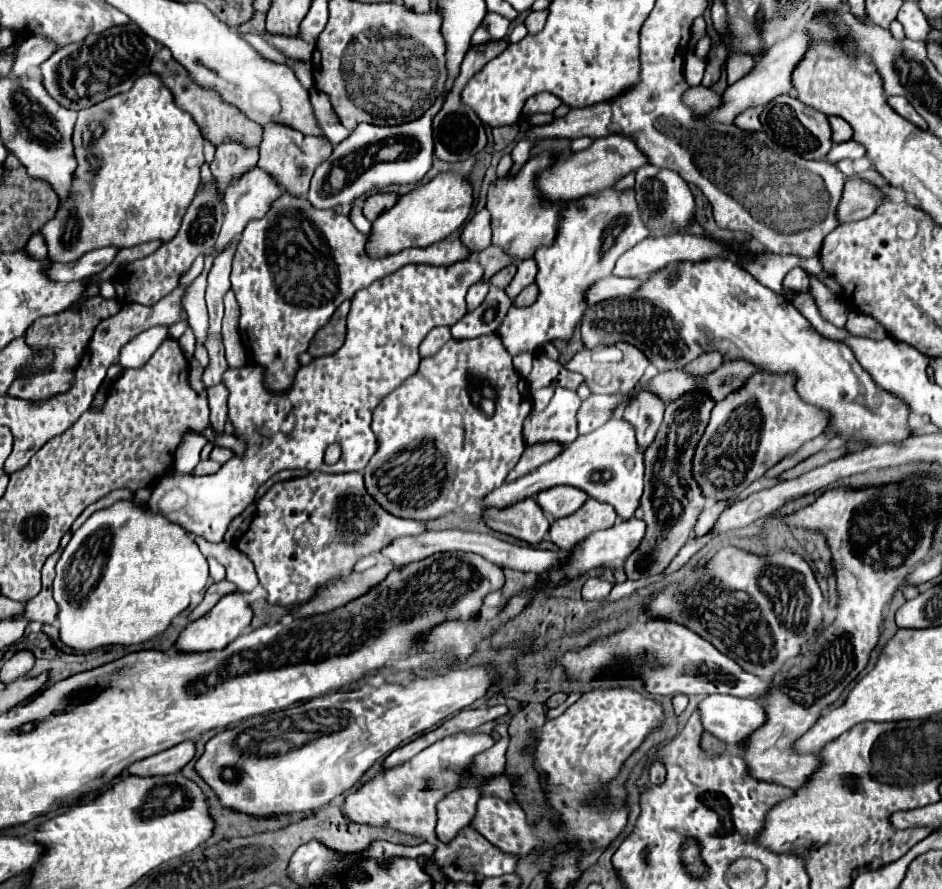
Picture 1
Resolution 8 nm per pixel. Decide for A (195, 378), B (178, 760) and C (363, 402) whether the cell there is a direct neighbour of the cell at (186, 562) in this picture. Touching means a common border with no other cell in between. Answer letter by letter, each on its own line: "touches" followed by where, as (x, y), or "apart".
A: apart
B: apart
C: touches (170, 520)

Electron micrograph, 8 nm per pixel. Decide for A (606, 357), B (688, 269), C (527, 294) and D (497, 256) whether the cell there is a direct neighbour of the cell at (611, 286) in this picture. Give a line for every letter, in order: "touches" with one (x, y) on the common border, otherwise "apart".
A: apart
B: touches (619, 296)
C: apart
D: apart

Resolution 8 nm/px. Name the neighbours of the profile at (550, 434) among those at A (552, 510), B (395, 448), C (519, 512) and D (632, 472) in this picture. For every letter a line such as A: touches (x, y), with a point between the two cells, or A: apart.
A: apart
B: touches (522, 427)
C: apart
D: touches (573, 441)

